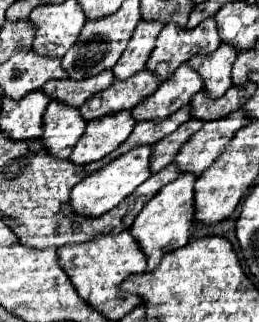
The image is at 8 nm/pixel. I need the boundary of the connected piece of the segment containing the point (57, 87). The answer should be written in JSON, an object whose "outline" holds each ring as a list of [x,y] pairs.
{"outline":[[[106,71],[106,73],[98,73],[96,77],[90,77],[84,81],[72,81],[72,79],[48,81],[42,87],[42,91],[50,99],[62,101],[64,105],[80,107],[88,97],[94,97],[94,93],[104,91],[110,83],[114,83],[114,75],[112,75],[112,71]]]}

